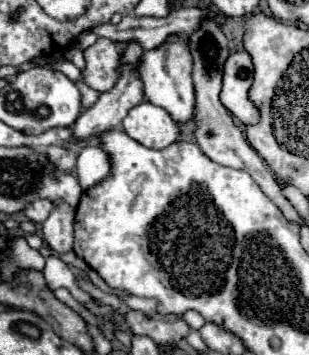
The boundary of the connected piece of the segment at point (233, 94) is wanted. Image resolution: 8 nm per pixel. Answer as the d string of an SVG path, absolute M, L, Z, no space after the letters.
M234 52L228 56L224 66L224 86L220 100L230 110L232 116L236 116L242 124L254 124L258 122L260 114L254 102L248 98L248 90L252 86L252 58L248 52Z

